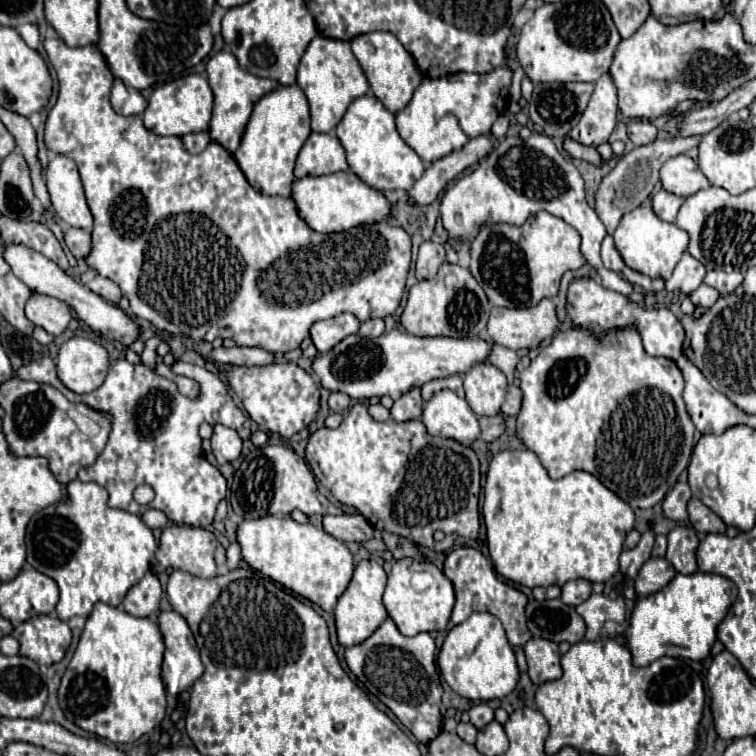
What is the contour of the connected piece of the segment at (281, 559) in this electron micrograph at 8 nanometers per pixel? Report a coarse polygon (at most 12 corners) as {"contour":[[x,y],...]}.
{"contour":[[288,516],[236,530],[250,568],[334,610],[344,542]]}

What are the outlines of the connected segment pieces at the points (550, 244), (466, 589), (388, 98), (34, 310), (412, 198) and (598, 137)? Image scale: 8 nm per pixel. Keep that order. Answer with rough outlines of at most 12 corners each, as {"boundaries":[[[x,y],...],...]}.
{"boundaries":[[[548,212],[484,224],[470,272],[494,306],[530,308],[584,264]],[[474,548],[452,550],[454,624],[472,612],[502,622],[508,642],[532,638],[528,598],[496,576]],[[390,32],[352,40],[374,96],[400,112],[422,82]],[[36,292],[26,318],[54,336],[72,320],[64,302]],[[490,136],[434,160],[408,190],[408,204],[432,204],[450,180],[490,150]],[[610,74],[596,84],[570,138],[606,142],[616,126],[618,96]]]}

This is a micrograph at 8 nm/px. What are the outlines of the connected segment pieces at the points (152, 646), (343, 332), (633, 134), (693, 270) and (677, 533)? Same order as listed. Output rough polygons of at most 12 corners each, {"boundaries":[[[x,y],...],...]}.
{"boundaries":[[[98,602],[58,688],[114,744],[166,716],[156,622]],[[342,312],[314,322],[310,338],[318,352],[328,352],[346,336],[360,322]],[[630,120],[628,136],[636,146],[650,144],[656,128],[648,120]],[[684,252],[668,292],[690,294],[702,284],[704,264]],[[676,526],[666,560],[680,574],[698,570],[696,532]]]}

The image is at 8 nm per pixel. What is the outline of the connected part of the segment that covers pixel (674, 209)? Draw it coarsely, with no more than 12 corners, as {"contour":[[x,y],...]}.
{"contour":[[660,190],[652,196],[656,216],[674,222],[682,196]]}

